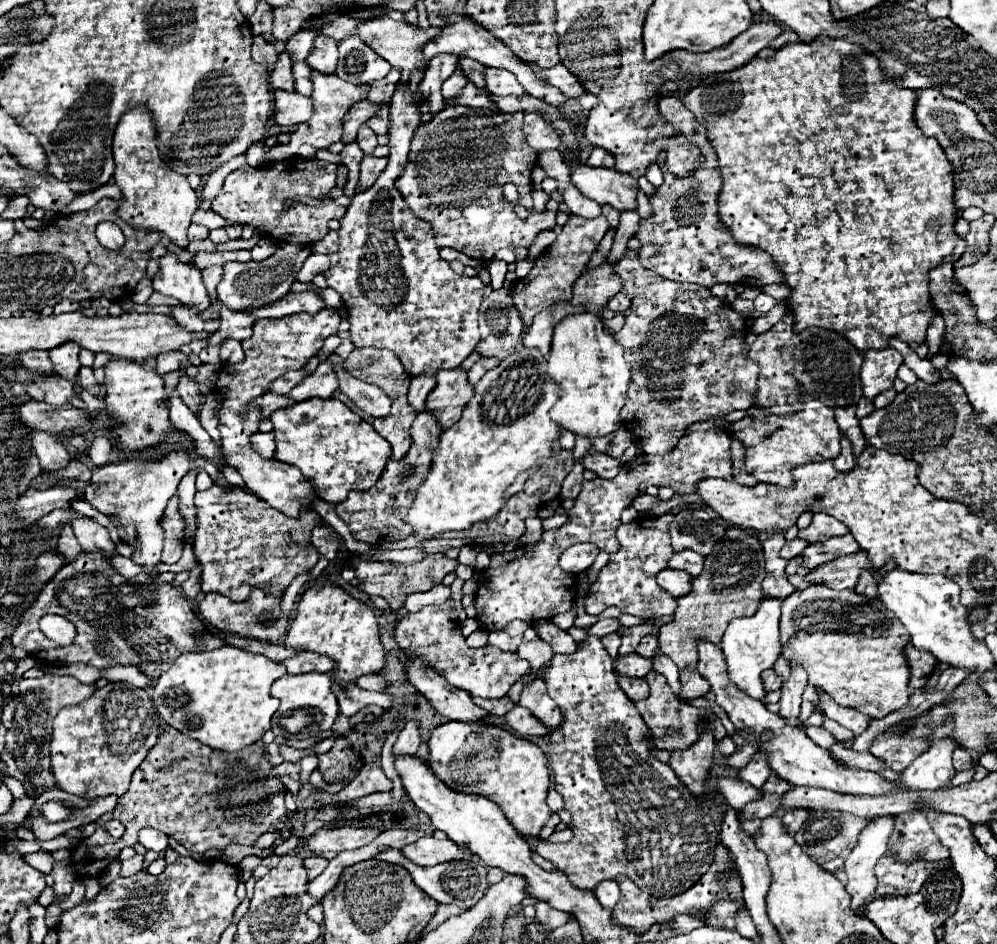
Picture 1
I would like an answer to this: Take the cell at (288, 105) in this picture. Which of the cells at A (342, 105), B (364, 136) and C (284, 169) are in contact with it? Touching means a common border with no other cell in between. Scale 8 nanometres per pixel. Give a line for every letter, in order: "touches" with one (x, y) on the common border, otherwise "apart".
A: touches (310, 115)
B: apart
C: apart

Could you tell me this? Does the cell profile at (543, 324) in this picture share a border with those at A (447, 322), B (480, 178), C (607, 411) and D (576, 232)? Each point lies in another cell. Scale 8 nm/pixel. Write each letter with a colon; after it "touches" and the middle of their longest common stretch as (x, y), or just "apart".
A: apart
B: apart
C: touches (556, 325)
D: touches (545, 308)

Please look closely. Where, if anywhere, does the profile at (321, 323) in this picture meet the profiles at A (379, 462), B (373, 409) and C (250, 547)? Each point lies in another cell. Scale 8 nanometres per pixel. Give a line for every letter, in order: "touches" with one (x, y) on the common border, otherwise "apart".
A: touches (299, 471)
B: apart
C: touches (277, 508)

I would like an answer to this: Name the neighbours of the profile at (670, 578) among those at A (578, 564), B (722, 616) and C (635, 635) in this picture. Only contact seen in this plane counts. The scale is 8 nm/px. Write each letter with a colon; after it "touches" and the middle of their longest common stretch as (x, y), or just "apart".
A: apart
B: touches (689, 592)
C: apart

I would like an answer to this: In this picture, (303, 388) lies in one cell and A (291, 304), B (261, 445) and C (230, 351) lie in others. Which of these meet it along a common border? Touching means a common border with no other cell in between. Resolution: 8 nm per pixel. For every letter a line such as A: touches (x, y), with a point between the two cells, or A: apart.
A: apart
B: apart
C: apart

